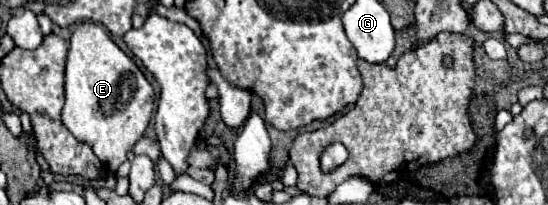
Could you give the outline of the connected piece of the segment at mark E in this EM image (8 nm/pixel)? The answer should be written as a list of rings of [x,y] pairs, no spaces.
[[[94,22],[78,24],[70,38],[70,52],[66,58],[66,102],[62,108],[62,124],[72,132],[72,136],[92,148],[98,160],[116,172],[126,160],[126,154],[142,138],[154,110],[154,88],[144,78],[140,68],[110,40],[108,32]]]

